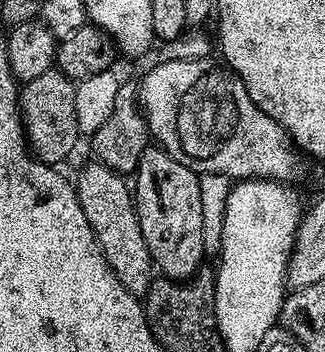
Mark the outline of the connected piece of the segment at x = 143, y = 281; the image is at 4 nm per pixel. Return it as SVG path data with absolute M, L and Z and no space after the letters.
M89 162L82 168L76 179L76 191L80 210L84 210L84 218L88 218L88 226L92 226L94 238L108 262L108 266L120 278L120 286L133 296L142 298L150 291L156 279L154 259L148 250L148 242L144 242L144 234L140 230L138 212L134 208L134 197L129 183L126 184L119 173L108 166L97 162Z

